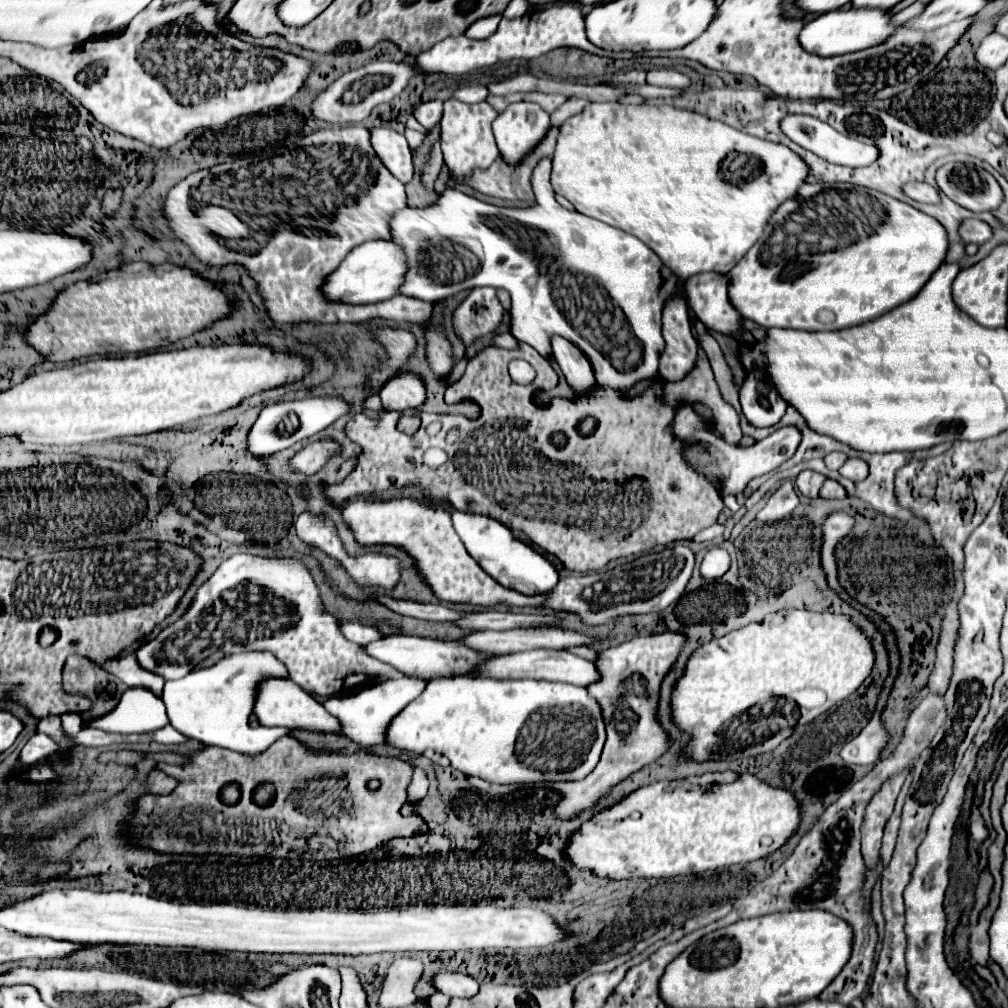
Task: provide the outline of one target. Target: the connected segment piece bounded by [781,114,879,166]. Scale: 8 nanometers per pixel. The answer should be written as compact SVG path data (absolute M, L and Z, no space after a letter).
M791 114L781 122L783 132L797 142L799 146L815 152L817 156L825 158L827 162L833 164L841 164L841 166L869 166L877 156L877 148L871 144L851 144L851 138L845 138L843 134L839 134L837 130L833 130L829 124L813 118L813 116L803 116L803 114Z

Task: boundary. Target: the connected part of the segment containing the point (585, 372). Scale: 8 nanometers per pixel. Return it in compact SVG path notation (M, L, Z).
M551 336L551 348L553 348L553 356L555 356L559 368L563 370L563 374L565 374L567 382L573 386L573 390L577 394L591 390L595 384L595 376L593 376L589 360L583 356L583 352L573 342L569 342L561 336Z

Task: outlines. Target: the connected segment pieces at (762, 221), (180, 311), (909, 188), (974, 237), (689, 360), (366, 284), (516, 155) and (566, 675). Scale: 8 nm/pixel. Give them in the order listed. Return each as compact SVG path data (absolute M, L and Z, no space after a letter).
M603 102L603 104L589 104L581 114L571 116L569 120L565 120L565 124L559 128L559 138L557 138L557 148L555 148L555 156L553 156L553 172L551 172L551 184L555 188L555 194L567 198L577 212L591 216L595 220L601 220L605 224L611 224L619 230L625 230L627 234L637 236L639 240L643 240L653 252L657 252L657 256L663 260L663 264L667 268L671 268L673 272L677 272L683 278L701 274L701 272L721 272L727 274L731 264L741 260L741 256L745 256L745 252L749 252L749 248L761 238L771 214L789 198L793 198L797 194L797 188L803 184L807 176L807 166L805 162L793 154L787 146L775 144L775 142L767 142L755 136L749 136L745 132L739 132L723 122L711 120L703 114L695 114L695 112L687 112L675 106L649 106L649 104L617 104L617 102Z
M133 262L123 268L101 274L95 280L77 282L63 290L49 312L39 316L25 338L33 348L37 348L51 362L69 362L87 356L105 356L105 354L135 354L153 348L165 348L177 340L183 340L195 332L201 332L215 324L217 320L227 318L233 312L233 302L223 290L223 284L207 280L193 272L187 266L175 264L149 264L149 262Z
M909 182L903 190L907 196L911 196L917 202L929 202L929 204L941 202L941 194L937 192L937 186L929 186L927 182Z
M971 218L971 220L965 220L961 224L961 236L969 244L983 244L989 238L993 238L993 228L983 220Z
M671 298L663 310L663 338L667 348L661 356L659 374L665 382L681 382L695 366L697 340L691 332L689 308L681 298Z
M373 240L349 252L343 264L329 276L327 284L323 286L323 292L329 300L347 302L347 304L381 302L401 292L407 272L409 272L409 260L399 244L395 244L393 240Z
M517 102L509 104L493 122L493 134L501 156L507 164L521 164L521 160L541 142L551 128L549 114L537 104Z
M527 650L527 652L517 652L517 654L505 654L505 656L495 656L493 660L483 664L483 676L493 676L493 678L537 678L537 680L553 680L553 682L567 682L567 684L577 684L577 686L589 686L601 680L601 672L597 670L595 662L575 656L565 650Z

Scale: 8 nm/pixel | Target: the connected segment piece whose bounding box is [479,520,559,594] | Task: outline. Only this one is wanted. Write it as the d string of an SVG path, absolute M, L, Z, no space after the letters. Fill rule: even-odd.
M493 520L493 544L481 544L479 542L479 546L489 546L485 552L483 550L479 552L481 566L499 584L503 584L507 588L515 588L523 594L541 594L541 592L555 588L555 584L559 582L559 574L557 574L555 566L543 554L535 552L531 546L517 540L513 536L513 532L507 526L503 526L499 520Z

